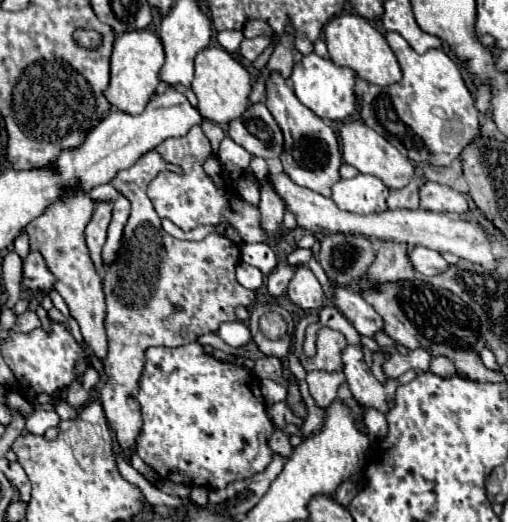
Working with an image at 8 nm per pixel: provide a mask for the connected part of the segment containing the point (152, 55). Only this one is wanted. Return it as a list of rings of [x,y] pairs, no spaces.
[[[145,29],[123,33],[121,37],[115,39],[115,47],[111,53],[111,81],[103,95],[115,109],[129,113],[129,115],[139,115],[149,103],[155,87],[159,85],[157,75],[159,75],[163,61],[165,61],[163,45],[157,35]]]

